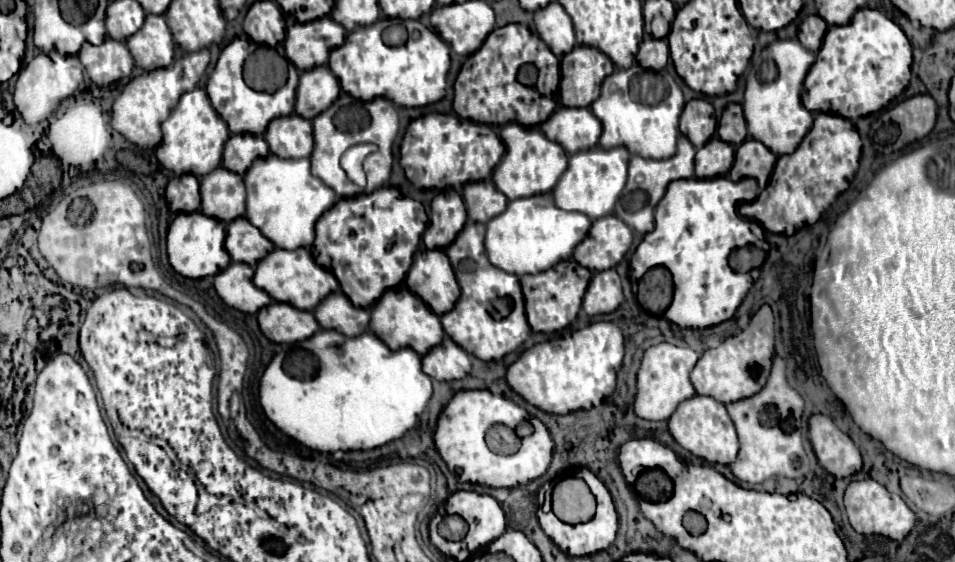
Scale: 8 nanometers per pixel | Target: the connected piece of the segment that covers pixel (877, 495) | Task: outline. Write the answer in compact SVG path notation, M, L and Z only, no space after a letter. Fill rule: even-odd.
M870 478L848 484L844 494L844 506L852 528L864 536L886 536L892 540L904 540L916 522L914 512L906 506L906 502L900 496L890 494L882 484Z

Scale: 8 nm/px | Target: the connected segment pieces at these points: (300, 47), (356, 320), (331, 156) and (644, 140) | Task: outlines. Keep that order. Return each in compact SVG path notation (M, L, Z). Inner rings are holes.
M328 16L306 24L296 22L286 30L284 50L296 68L312 70L328 62L332 48L338 48L344 42L344 34L346 30Z
M340 290L332 292L328 300L322 300L312 314L322 328L338 330L344 336L358 336L360 332L366 332L370 320L370 314L364 308L356 308Z
M342 92L328 110L324 110L320 116L316 116L312 120L312 124L314 124L314 150L310 156L312 174L318 176L326 186L330 186L340 198L368 194L388 182L390 170L392 170L392 144L398 134L398 116L396 116L396 108L390 100L376 98L372 102L362 102L362 100L356 100L356 98L348 96L346 92ZM356 144L376 144L378 146L378 150L366 158L366 168L364 168L364 172L368 176L366 188L360 188L352 180L348 180L348 176L340 168L342 154L350 146L356 146Z
M632 68L628 70L616 70L608 80L602 84L600 98L592 102L592 112L602 122L602 134L600 134L600 146L602 148L614 148L624 146L630 150L630 154L652 158L652 160L664 160L668 156L674 156L676 152L676 140L678 140L678 118L684 108L682 90L676 88L676 84L670 84L670 90L664 94L662 100L656 104L650 102L634 102L630 98L630 76Z

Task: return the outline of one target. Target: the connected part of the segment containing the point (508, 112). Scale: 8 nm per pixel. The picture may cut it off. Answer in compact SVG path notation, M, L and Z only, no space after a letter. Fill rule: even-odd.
M506 24L502 28L494 28L484 44L462 64L460 74L454 82L454 112L460 118L488 126L504 126L508 122L536 126L554 112L558 82L560 62L540 40L540 36L536 36L524 24ZM526 62L538 66L538 82L532 88L522 86L516 80L520 64Z

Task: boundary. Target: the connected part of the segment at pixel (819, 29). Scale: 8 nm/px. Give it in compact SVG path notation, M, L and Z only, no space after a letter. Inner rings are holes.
M808 16L800 22L800 28L798 28L798 40L810 50L810 52L818 52L820 44L822 44L822 38L826 34L826 28L828 24L820 18L820 16Z

